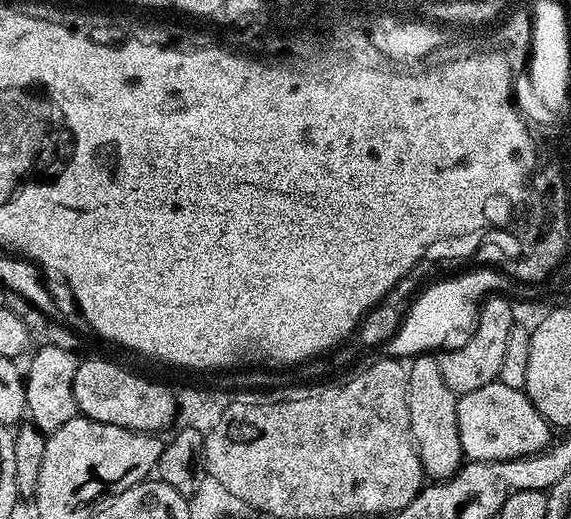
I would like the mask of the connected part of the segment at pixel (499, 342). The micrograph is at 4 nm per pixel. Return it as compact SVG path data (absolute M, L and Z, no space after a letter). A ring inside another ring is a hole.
M506 296L486 298L467 343L455 350L443 350L437 355L440 376L444 376L444 384L448 384L448 388L452 388L455 394L461 396L468 392L476 392L476 388L484 388L484 384L498 381L500 368L504 365L504 351L508 348L508 335L516 325L510 302L511 299Z

